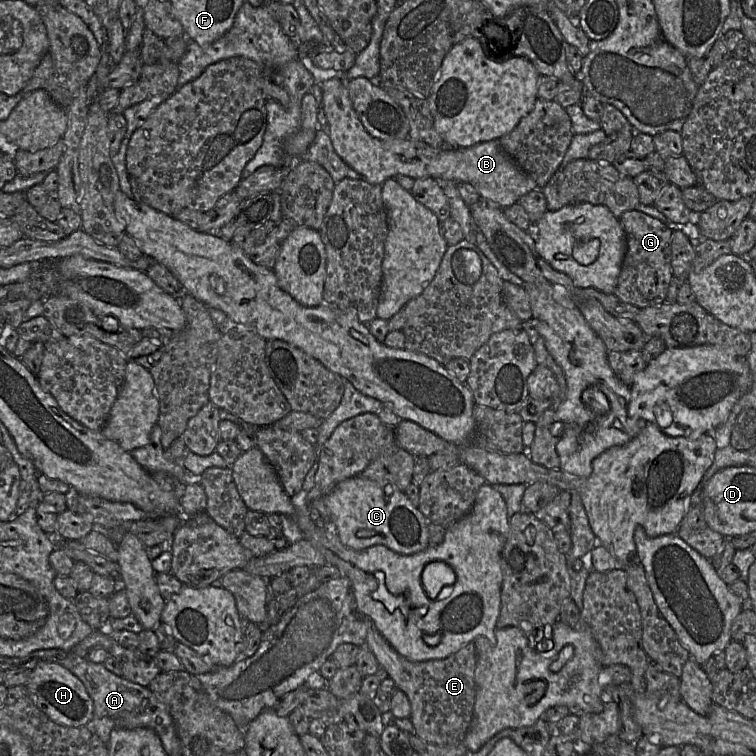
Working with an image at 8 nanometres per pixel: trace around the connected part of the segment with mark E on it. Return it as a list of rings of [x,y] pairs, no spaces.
[[[371,622],[366,643],[379,666],[385,669],[388,677],[394,681],[396,688],[407,695],[411,705],[409,719],[414,726],[414,734],[438,746],[463,742],[472,721],[476,697],[477,654],[474,643],[467,644],[444,659],[414,662],[395,651]]]

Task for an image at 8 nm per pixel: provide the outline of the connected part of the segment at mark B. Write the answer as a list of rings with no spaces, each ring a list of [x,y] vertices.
[[[338,77],[314,84],[311,92],[326,116],[327,133],[336,153],[363,179],[382,185],[397,175],[435,180],[451,180],[472,184],[481,198],[505,209],[519,201],[526,193],[537,189],[536,182],[523,172],[502,150],[497,140],[490,140],[466,148],[438,149],[409,138],[380,140],[372,137],[364,128],[346,89],[345,81]]]

